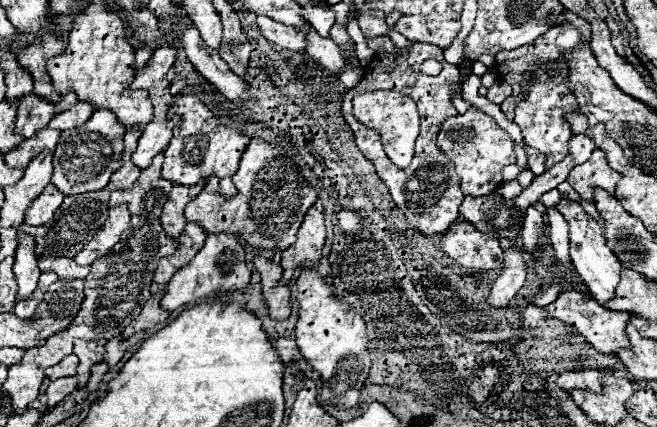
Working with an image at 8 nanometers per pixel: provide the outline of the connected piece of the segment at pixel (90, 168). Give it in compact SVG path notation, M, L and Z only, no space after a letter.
M96 108L84 126L64 130L54 150L52 184L66 196L102 190L110 182L110 176L122 166L124 132L126 130L120 126L120 122L116 122L116 116L104 108Z

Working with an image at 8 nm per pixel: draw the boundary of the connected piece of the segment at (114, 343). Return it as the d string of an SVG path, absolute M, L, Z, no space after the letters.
M116 336L116 338L112 338L112 340L106 342L104 362L106 362L108 366L116 366L116 364L122 360L122 356L124 356L124 352L126 352L126 350L122 348L122 342L124 342L122 336Z

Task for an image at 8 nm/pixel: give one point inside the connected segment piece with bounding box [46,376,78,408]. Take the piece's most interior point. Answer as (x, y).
(58, 390)

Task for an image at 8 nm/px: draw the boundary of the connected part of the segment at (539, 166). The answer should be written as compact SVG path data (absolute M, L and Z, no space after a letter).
M526 146L526 152L528 152L528 166L530 166L530 170L536 176L540 176L546 170L546 166L544 166L544 154L540 154L538 150L532 150L530 146Z

